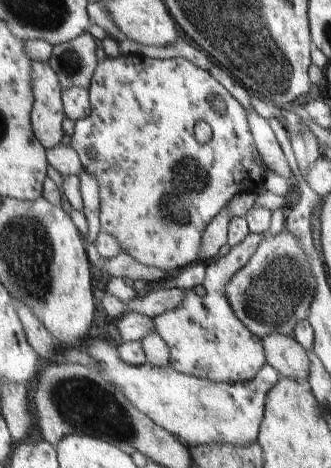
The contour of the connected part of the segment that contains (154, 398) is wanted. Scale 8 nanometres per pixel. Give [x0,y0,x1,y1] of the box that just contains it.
[79,337,281,446]

